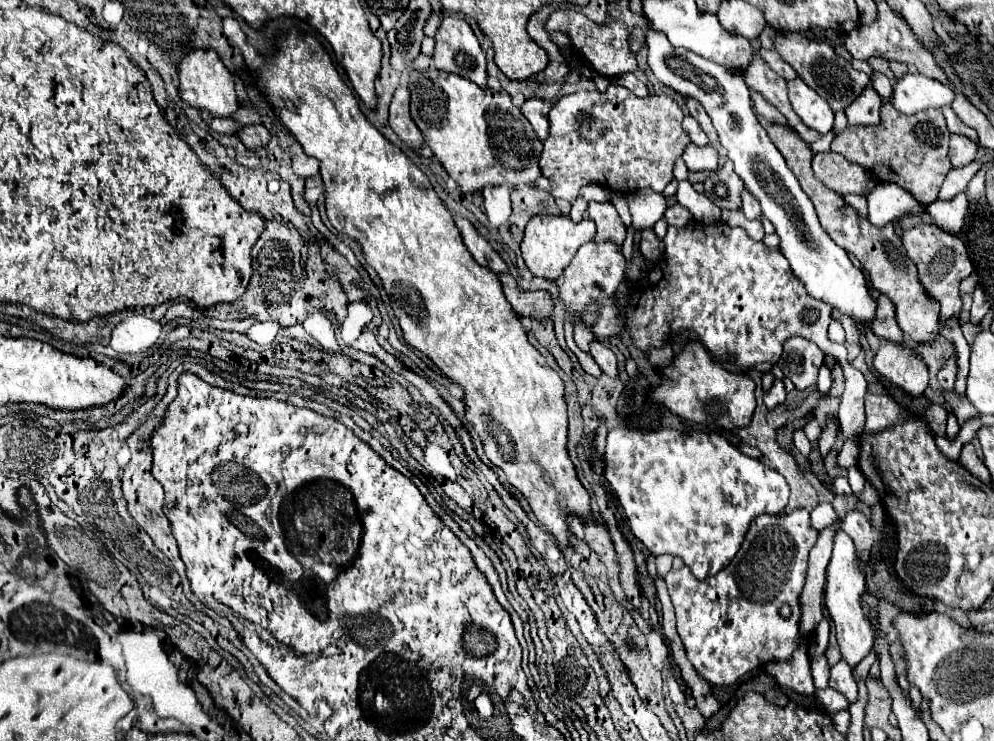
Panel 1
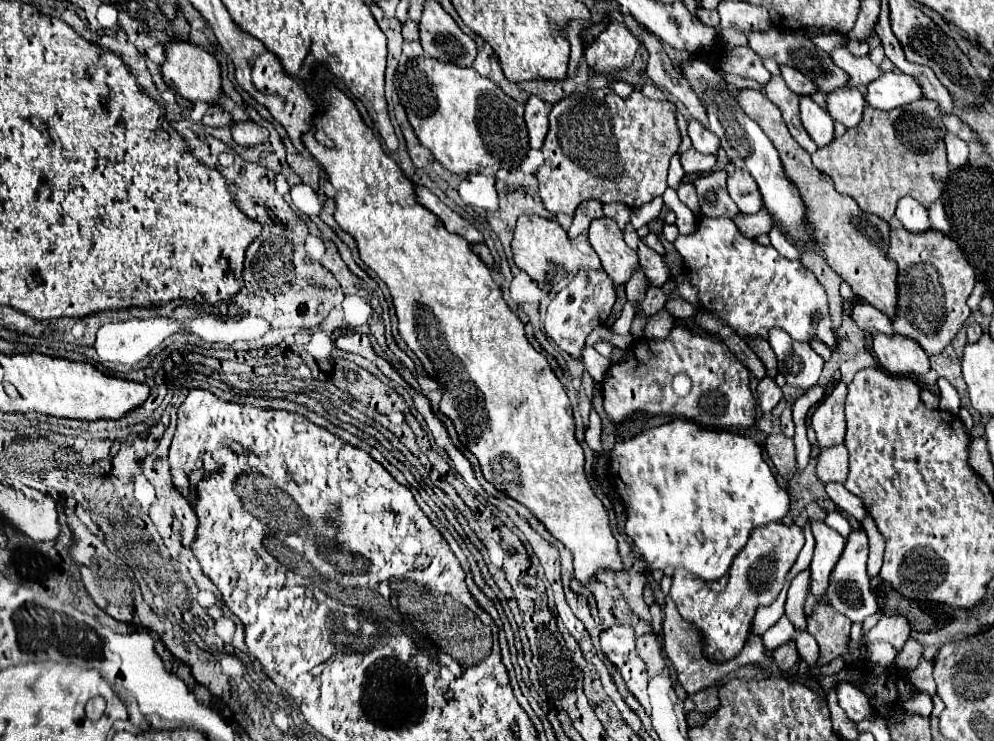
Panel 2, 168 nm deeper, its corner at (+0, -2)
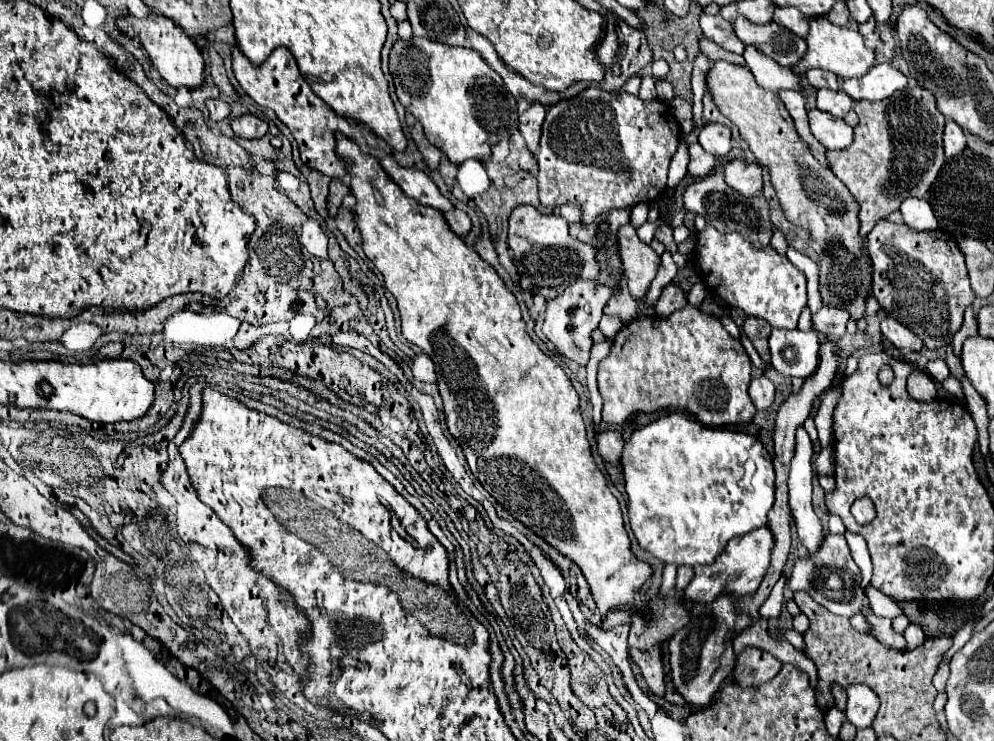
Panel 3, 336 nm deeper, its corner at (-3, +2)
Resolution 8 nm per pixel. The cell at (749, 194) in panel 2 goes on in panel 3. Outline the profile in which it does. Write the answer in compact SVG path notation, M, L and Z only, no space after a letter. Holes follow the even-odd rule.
M733 158L723 168L725 182L743 196L757 196L763 190L761 166Z

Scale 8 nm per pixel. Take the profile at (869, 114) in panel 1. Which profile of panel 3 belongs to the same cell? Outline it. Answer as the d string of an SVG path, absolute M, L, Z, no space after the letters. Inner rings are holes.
M817 90L817 108L843 118L853 108L853 100L843 90Z

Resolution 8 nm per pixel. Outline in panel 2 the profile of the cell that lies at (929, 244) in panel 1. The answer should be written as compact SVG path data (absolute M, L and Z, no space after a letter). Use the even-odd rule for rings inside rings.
M904 228L892 230L888 258L898 262L900 286L900 310L896 320L892 320L894 332L916 340L928 354L940 354L970 316L966 300L976 284L972 266L966 262L960 246L950 236L936 230L918 234Z

